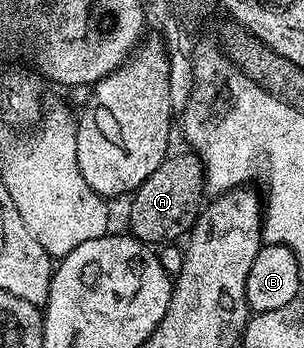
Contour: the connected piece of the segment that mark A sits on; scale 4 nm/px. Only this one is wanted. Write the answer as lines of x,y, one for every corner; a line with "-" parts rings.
194,153
186,154
172,154
133,193
129,231
143,243
167,245
182,240
199,217
205,203
203,162

